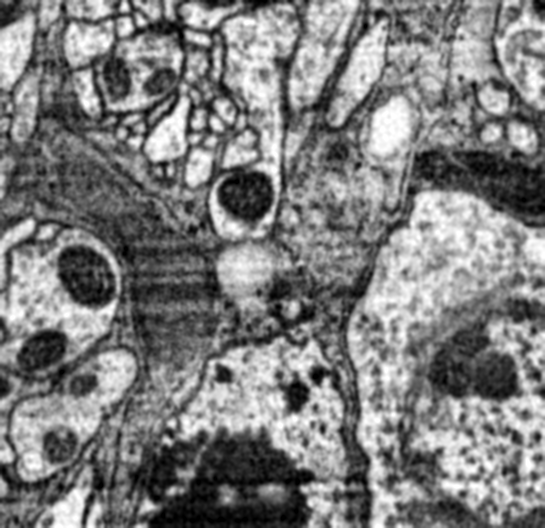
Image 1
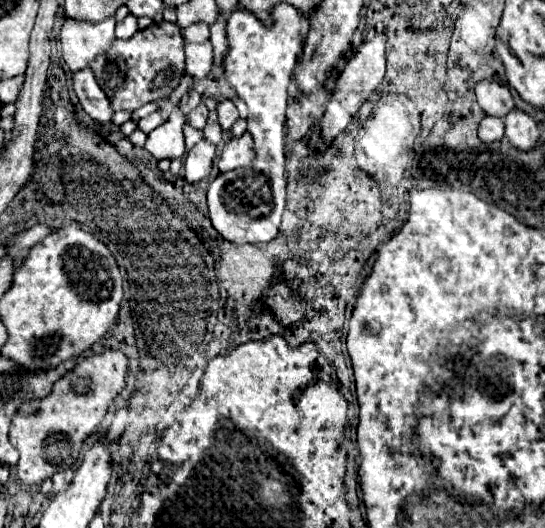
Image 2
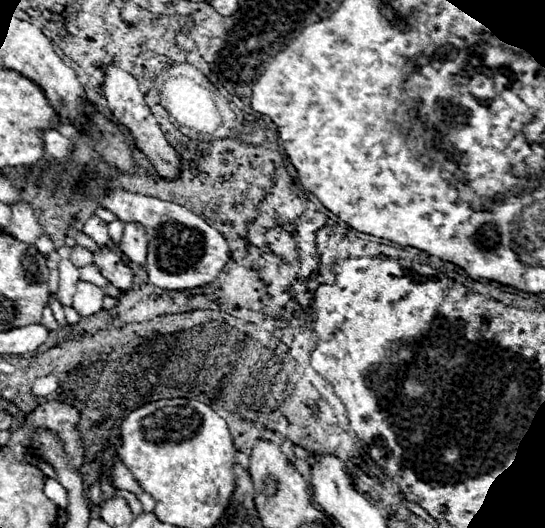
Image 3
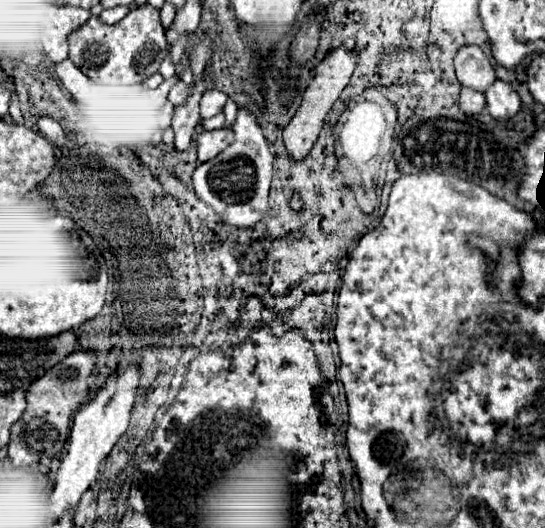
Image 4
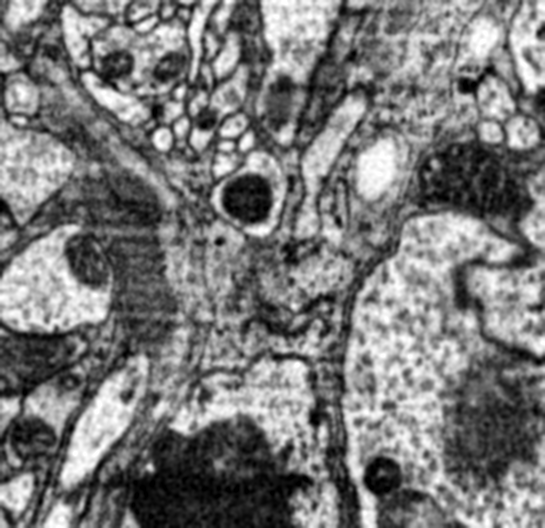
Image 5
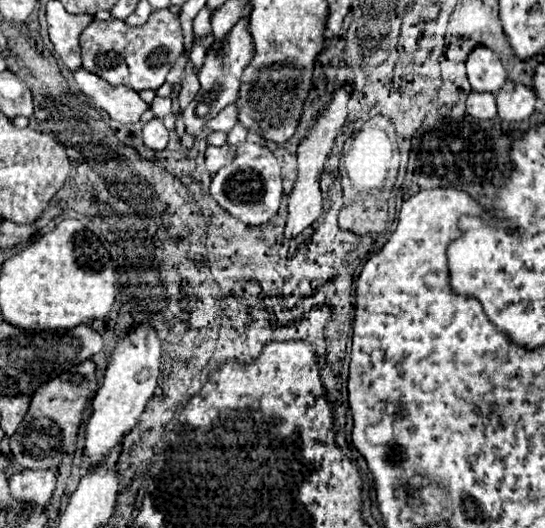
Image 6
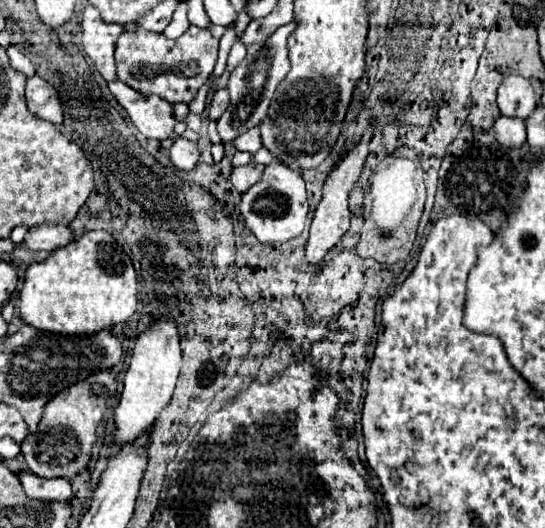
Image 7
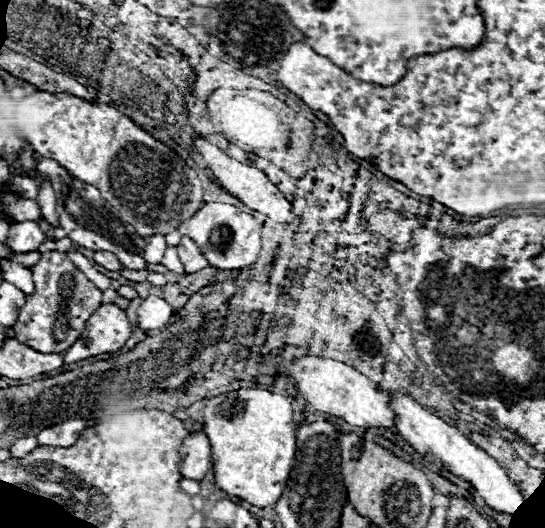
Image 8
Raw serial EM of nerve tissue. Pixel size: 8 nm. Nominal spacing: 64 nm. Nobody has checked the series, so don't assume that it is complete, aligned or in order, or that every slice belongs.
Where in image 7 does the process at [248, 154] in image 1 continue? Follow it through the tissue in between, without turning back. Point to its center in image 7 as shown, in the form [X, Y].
[244, 177]

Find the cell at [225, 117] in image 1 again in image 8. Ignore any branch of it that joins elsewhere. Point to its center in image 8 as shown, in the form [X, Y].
[154, 252]

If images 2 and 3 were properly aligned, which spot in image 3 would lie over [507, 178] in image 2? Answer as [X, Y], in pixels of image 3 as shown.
[279, 10]

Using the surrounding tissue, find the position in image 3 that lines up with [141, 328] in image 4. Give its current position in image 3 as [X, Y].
[264, 399]

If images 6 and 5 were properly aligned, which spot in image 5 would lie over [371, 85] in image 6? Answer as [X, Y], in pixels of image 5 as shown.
[379, 105]

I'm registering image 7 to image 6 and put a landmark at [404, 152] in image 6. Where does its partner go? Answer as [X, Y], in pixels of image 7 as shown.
[432, 177]

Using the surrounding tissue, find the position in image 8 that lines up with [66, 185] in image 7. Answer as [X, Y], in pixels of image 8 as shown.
[150, 432]

